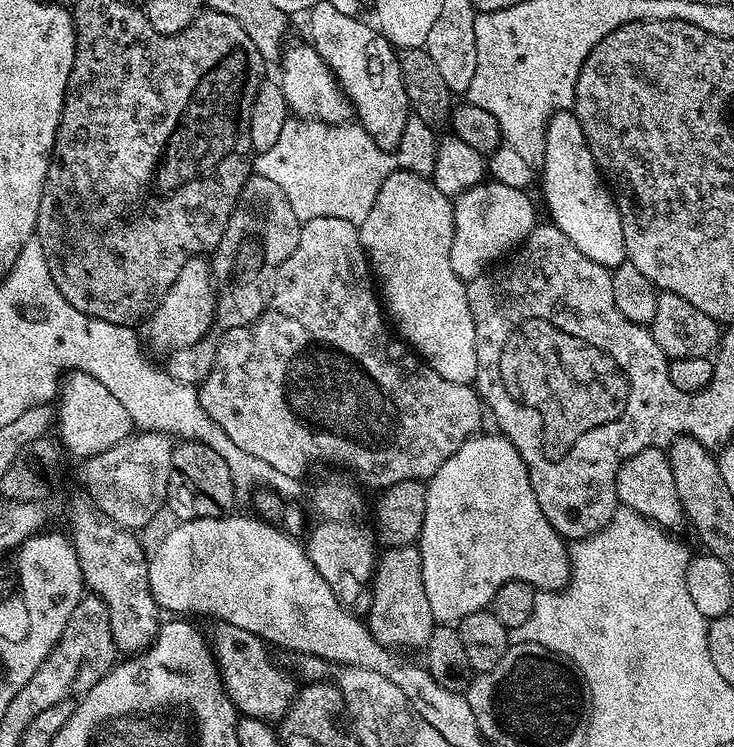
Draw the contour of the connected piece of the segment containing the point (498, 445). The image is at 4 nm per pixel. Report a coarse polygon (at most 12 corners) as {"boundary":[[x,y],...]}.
{"boundary":[[503,434],[427,481],[420,556],[504,556],[557,591],[569,545]]}

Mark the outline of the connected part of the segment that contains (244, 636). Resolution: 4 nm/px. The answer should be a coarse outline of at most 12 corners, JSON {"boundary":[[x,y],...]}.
{"boundary":[[221,622],[210,647],[241,717],[279,721],[298,691],[254,633]]}

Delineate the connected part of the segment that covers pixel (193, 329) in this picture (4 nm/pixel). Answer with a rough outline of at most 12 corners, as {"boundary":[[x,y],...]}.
{"boundary":[[204,256],[182,266],[148,324],[161,354],[212,329],[216,288]]}

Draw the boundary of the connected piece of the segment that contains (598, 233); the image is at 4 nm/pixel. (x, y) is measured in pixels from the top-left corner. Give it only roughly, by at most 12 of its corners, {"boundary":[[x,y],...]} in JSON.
{"boundary":[[575,111],[548,117],[542,171],[551,223],[611,270],[622,218]]}

